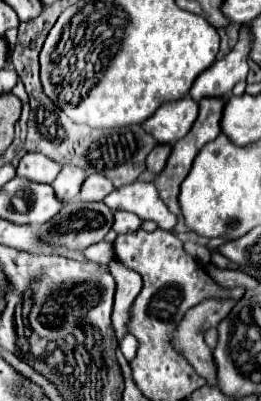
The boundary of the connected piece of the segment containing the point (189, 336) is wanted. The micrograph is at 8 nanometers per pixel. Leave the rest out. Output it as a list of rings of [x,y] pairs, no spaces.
[[[205,299],[185,313],[177,333],[173,333],[173,341],[181,345],[181,353],[189,357],[189,363],[207,381],[207,385],[217,385],[217,367],[213,361],[213,351],[205,345],[203,335],[207,329],[217,327],[235,303],[235,299]]]

